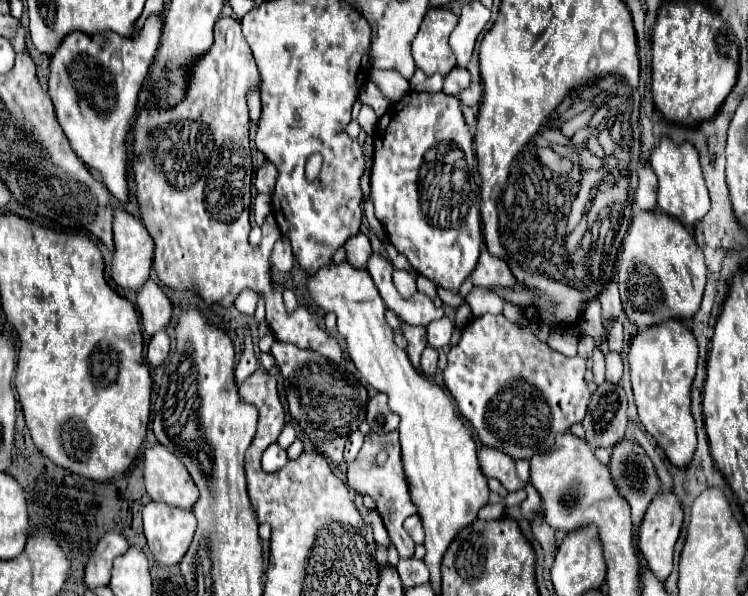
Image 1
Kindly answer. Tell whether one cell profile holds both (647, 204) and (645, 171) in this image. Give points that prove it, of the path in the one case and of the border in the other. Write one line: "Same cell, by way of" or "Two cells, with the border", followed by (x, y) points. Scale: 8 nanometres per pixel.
Same cell, by way of (645, 188)

